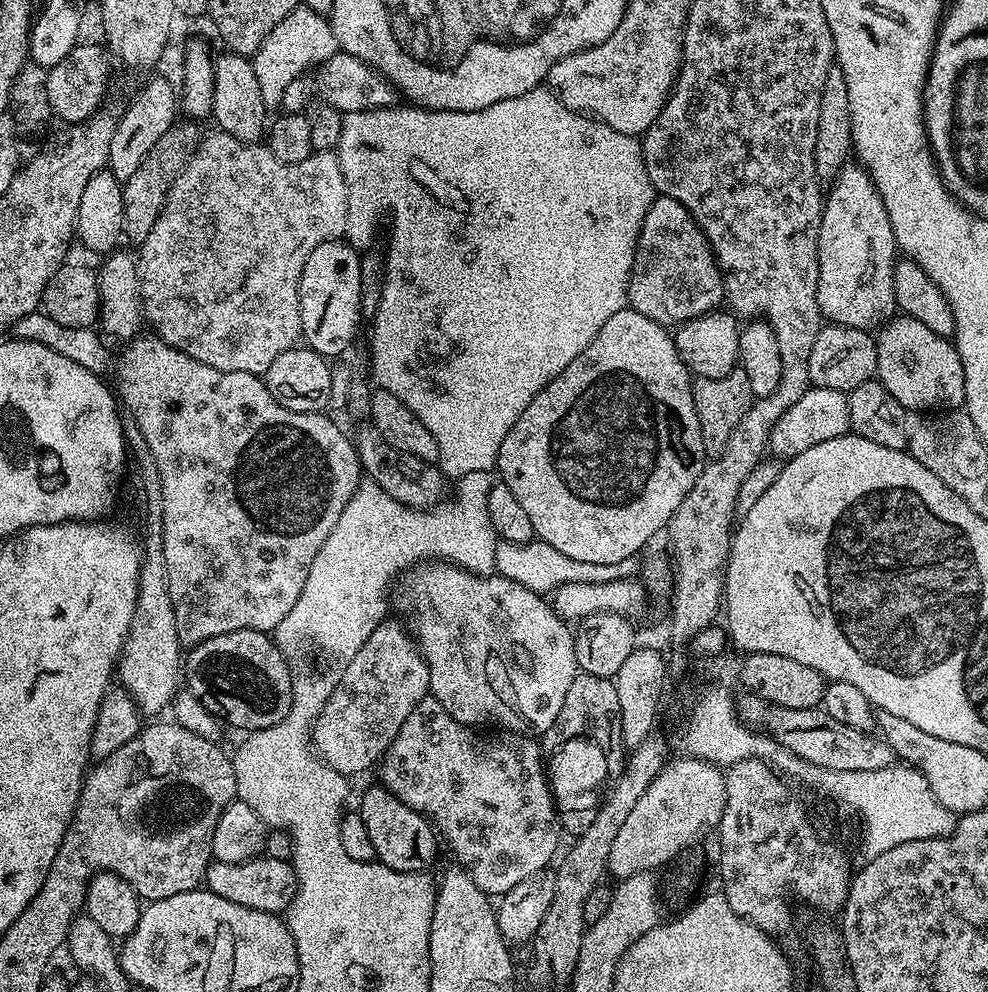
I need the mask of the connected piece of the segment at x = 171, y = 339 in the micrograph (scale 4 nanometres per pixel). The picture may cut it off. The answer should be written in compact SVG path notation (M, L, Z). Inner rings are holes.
M213 131L213 136L205 135L196 152L188 159L188 164L172 183L170 194L164 203L154 230L138 248L140 270L140 303L143 315L153 324L155 335L165 340L170 347L185 352L190 358L206 366L214 366L227 372L249 372L260 376L288 348L293 348L295 339L300 336L300 279L302 266L310 258L310 250L327 240L338 240L346 230L346 182L342 178L342 166L335 151L313 152L297 164L283 164L274 158L267 143L249 142L234 138L229 132Z

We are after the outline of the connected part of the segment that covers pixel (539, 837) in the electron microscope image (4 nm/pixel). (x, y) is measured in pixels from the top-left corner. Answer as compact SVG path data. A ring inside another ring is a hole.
M431 694L425 696L423 700L418 702L418 706L414 706L414 710L410 710L410 718L406 718L406 722L402 722L402 730L398 730L394 742L384 751L384 759L378 765L378 773L380 772L379 783L383 787L390 789L399 800L406 802L406 806L410 806L415 812L424 813L425 817L434 825L437 833L443 839L444 836L448 839L448 844L452 847L453 854L460 859L457 860L459 867L469 872L472 876L472 881L480 889L488 893L489 897L499 898L505 892L509 892L514 886L518 886L518 882L522 882L522 878L530 878L530 874L538 874L538 870L549 867L553 863L554 857L561 851L561 817L558 815L558 809L553 800L552 787L549 784L546 760L542 755L541 745L537 741L535 744L532 741L535 739L531 735L522 732L496 730L493 731L496 732L493 736L479 736L476 732L479 731L475 727L458 722L450 714L446 714L446 706L442 706L442 702L438 702L435 696Z

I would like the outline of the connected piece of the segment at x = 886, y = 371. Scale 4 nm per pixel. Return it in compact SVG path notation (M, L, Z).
M897 314L879 329L876 349L876 376L880 384L886 386L886 390L890 390L890 394L894 394L894 398L898 398L909 413L928 414L933 410L964 408L966 378L962 358L958 358L956 345L949 337L934 334L934 330L926 330L922 322Z

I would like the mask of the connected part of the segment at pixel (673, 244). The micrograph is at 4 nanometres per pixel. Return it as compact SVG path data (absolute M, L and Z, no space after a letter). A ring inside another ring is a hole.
M657 195L650 210L646 210L646 218L638 234L632 273L628 279L628 304L638 310L638 314L646 314L646 318L654 322L679 326L707 312L717 311L724 303L724 279L704 232L696 225L686 206L682 206L682 202L674 202L674 198L669 196Z

